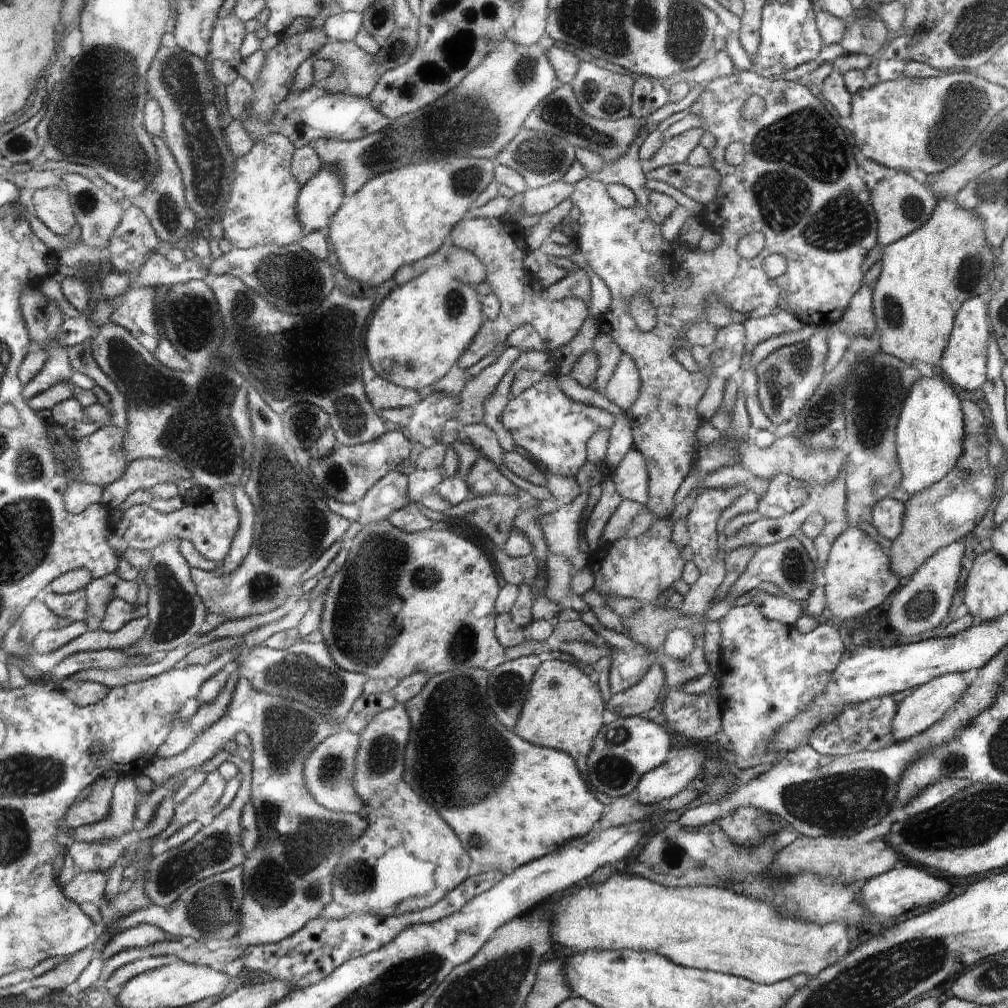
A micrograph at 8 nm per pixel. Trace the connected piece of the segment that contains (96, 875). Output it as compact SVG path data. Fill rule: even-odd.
M81 870L64 886L64 894L72 901L82 904L91 902L100 906L105 898L109 884L109 874L106 872L88 872Z

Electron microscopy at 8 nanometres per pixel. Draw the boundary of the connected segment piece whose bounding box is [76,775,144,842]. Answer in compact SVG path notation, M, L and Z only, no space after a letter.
M122 777L115 789L112 814L98 822L80 826L76 829L76 842L104 842L112 838L120 838L134 830L134 822L138 818L140 804L144 798L135 778Z

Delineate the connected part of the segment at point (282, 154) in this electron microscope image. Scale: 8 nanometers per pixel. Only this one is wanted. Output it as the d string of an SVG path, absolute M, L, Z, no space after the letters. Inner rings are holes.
M268 134L250 152L235 161L235 179L228 209L222 215L226 239L232 247L248 249L259 245L289 246L303 236L299 222L298 199L302 186L292 175L295 144L282 134Z

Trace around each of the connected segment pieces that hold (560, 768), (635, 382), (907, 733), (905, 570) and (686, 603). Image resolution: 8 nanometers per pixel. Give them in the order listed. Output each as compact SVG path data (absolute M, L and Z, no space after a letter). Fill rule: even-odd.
M530 655L504 662L492 672L484 669L448 670L432 675L422 694L403 704L403 706L408 706L407 714L412 714L412 742L408 742L408 774L404 774L404 778L408 778L408 782L412 782L412 786L416 786L416 790L420 790L420 794L424 794L424 798L428 798L428 802L436 800L436 810L440 810L440 814L444 814L444 818L448 818L448 822L452 822L452 830L456 830L456 834L460 834L460 838L464 838L464 846L468 846L468 854L472 854L472 858L476 858L477 869L492 867L501 871L503 875L511 874L520 866L547 857L550 852L553 852L552 846L562 846L562 844L552 844L552 842L564 842L572 836L587 836L592 830L594 822L603 818L602 804L586 788L570 755L563 751L532 745L513 732L520 714L526 708L530 684L540 664L539 656Z
M622 354L612 378L606 384L605 396L623 412L632 408L640 392L640 376L634 360L628 354Z
M947 673L938 676L923 686L918 686L897 705L896 716L892 722L892 735L894 741L901 742L924 733L924 730L931 729L936 722L939 722L955 706L966 693L968 684L964 680L962 673Z
M972 400L963 401L963 419L966 420L964 453L958 465L943 481L936 482L930 489L914 494L904 503L906 519L903 533L892 540L891 572L898 578L914 576L940 549L960 541L975 530L992 509L995 501L996 472L988 464L988 422L982 416L980 406Z
M733 486L729 491L702 491L696 497L696 503L693 504L694 509L689 517L689 527L692 538L690 545L694 552L693 561L700 571L700 578L696 580L695 584L690 585L690 590L679 608L682 613L704 616L716 600L715 591L720 588L722 580L725 580L726 574L728 574L728 570L726 570L728 553L725 553L724 546L720 546L720 514L723 514L728 506L732 506L740 498L743 489L745 488L741 486Z

